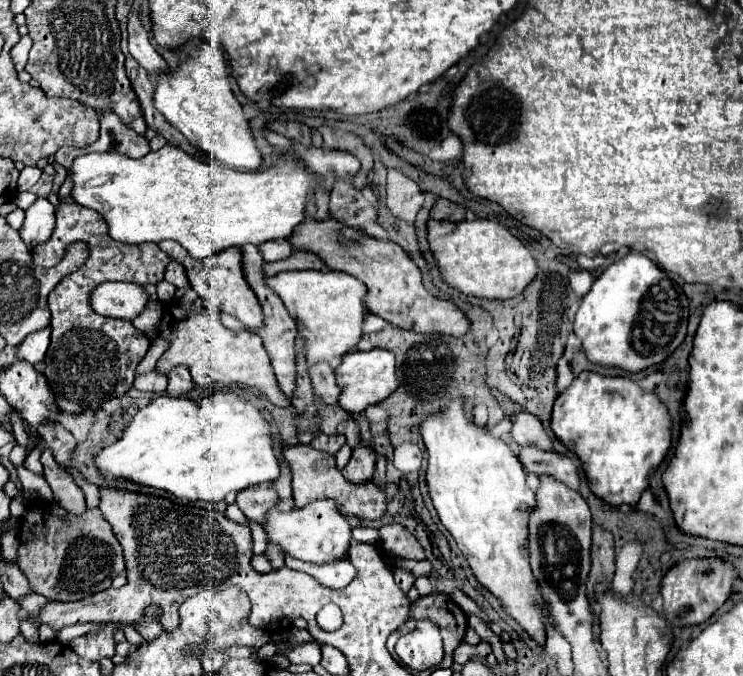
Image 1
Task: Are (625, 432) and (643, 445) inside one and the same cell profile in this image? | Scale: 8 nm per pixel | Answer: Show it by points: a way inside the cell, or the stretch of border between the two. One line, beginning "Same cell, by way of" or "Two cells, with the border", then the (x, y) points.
Same cell, by way of (633, 443)

